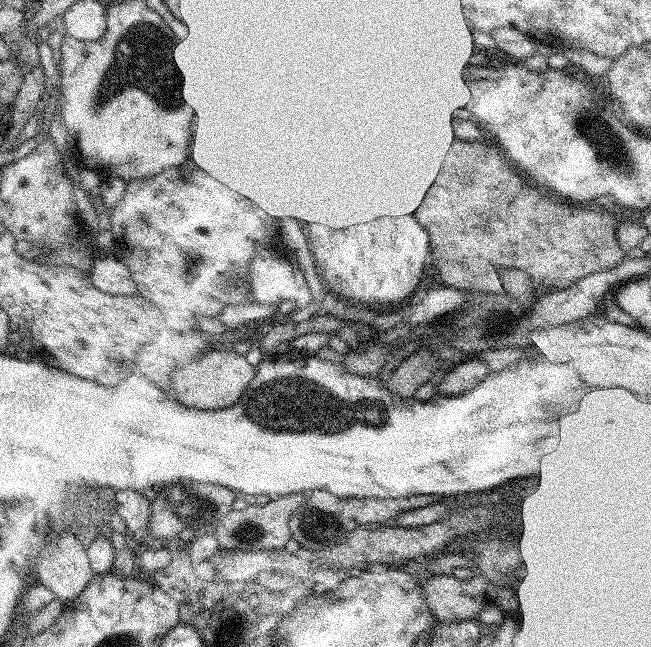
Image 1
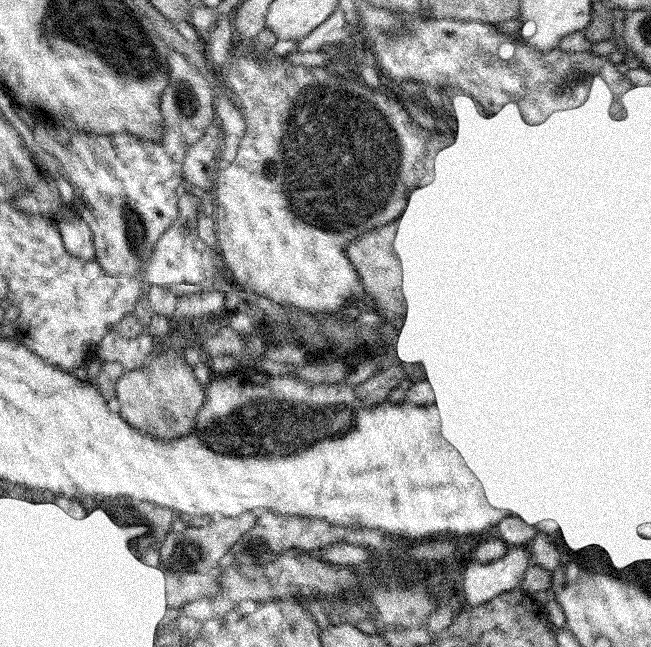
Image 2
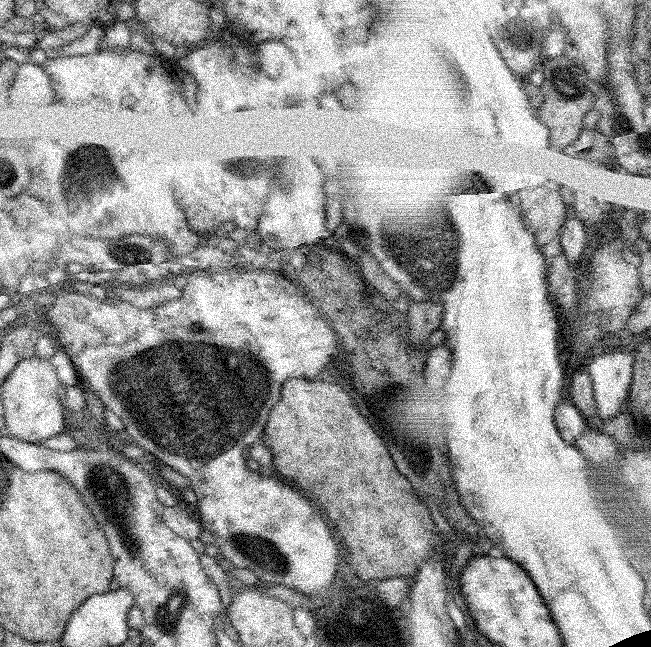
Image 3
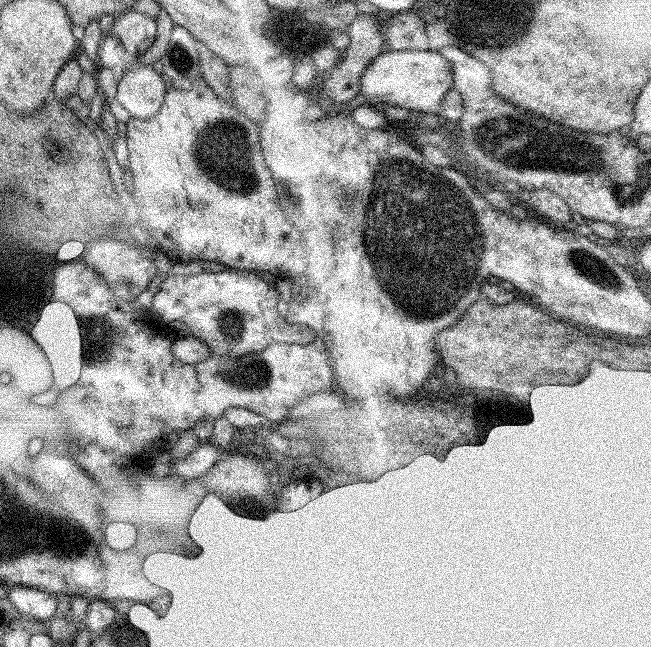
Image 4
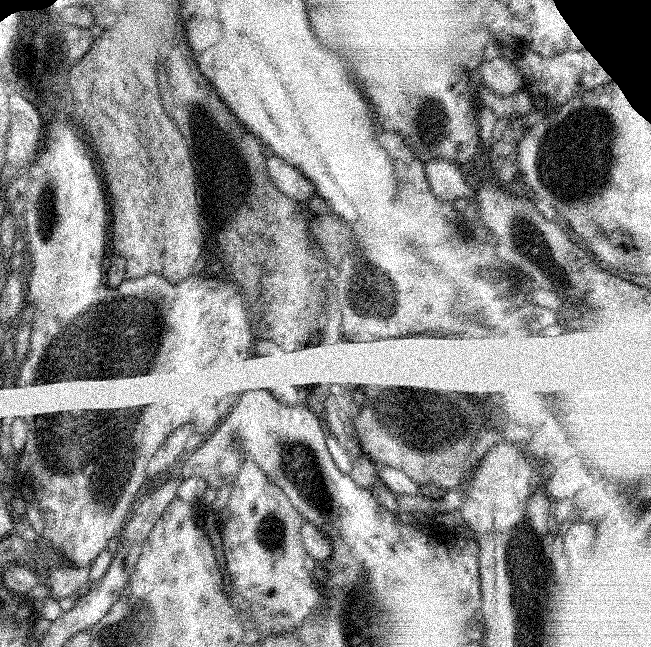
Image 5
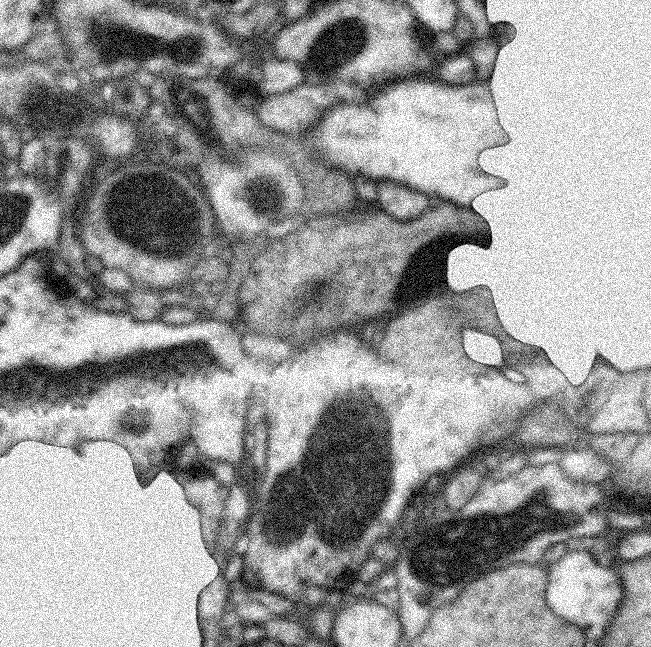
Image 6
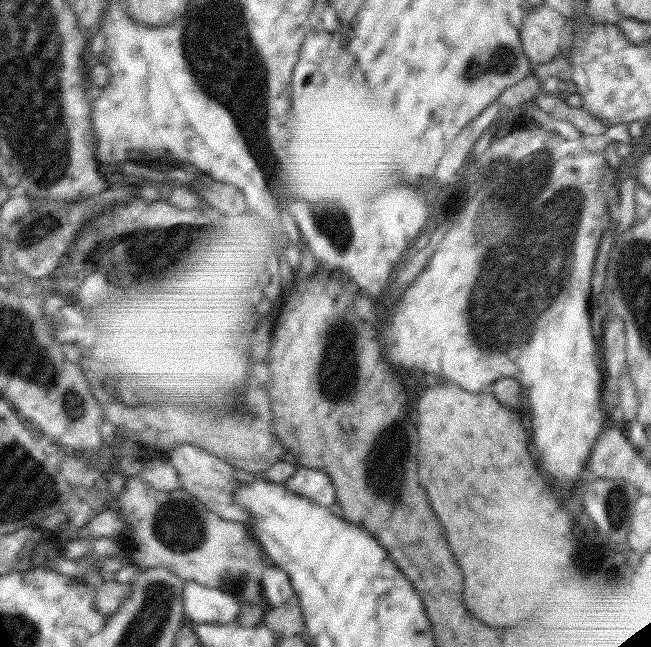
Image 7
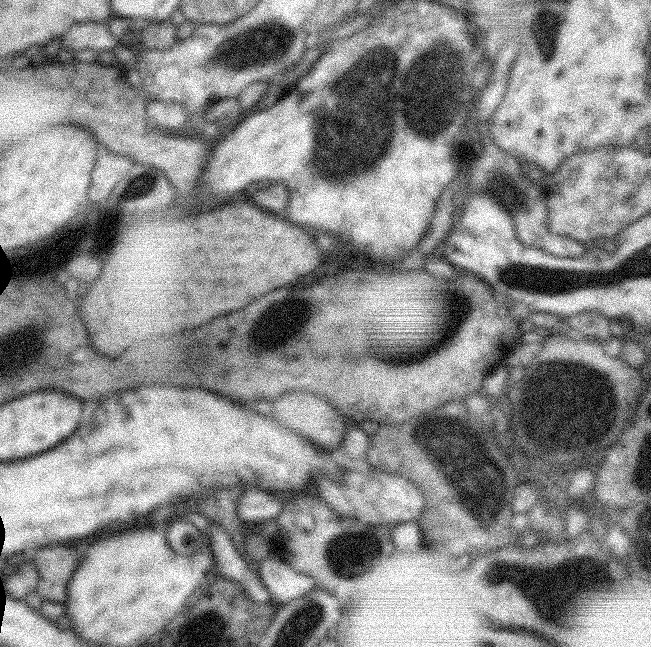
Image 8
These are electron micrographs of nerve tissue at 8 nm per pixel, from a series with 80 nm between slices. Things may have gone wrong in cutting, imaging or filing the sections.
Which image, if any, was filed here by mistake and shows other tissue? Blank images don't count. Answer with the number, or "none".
none

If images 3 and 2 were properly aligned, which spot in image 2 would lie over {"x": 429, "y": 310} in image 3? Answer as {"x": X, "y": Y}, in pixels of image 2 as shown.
{"x": 359, "y": 402}

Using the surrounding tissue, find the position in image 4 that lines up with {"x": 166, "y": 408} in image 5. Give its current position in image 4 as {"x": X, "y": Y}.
{"x": 357, "y": 276}

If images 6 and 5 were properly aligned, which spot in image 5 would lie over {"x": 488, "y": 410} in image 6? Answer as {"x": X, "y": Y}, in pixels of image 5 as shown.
{"x": 56, "y": 231}

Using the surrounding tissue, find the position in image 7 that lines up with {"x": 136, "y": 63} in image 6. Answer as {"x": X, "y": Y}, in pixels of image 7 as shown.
{"x": 47, "y": 354}

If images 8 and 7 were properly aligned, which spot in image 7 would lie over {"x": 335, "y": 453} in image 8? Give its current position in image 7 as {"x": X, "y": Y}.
{"x": 274, "y": 489}

